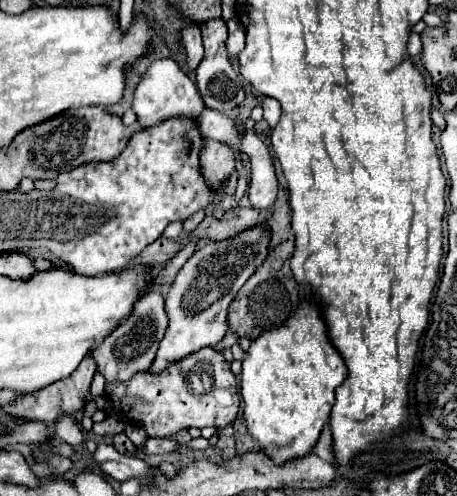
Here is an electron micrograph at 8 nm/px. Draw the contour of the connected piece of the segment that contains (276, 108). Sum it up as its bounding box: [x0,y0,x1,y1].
[262,98,280,128]

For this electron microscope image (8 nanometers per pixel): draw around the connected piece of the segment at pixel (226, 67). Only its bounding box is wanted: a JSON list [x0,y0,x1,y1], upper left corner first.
[196,18,244,112]

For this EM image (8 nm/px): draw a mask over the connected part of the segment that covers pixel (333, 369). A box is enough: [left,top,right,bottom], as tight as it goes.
[240,298,346,462]

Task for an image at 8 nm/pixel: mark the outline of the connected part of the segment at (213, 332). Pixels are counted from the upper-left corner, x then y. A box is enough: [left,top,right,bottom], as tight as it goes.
[152,224,272,372]

